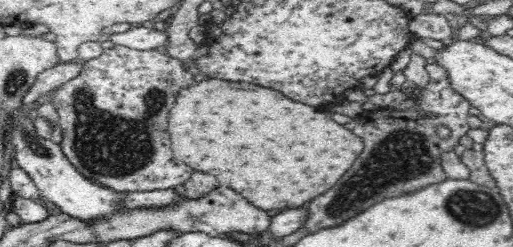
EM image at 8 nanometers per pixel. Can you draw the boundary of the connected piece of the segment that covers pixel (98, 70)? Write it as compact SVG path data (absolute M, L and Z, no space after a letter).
M115 46L112 49L103 50L103 53L99 57L86 62L83 61L78 75L67 81L57 90L54 90L52 97L52 101L56 104L56 110L60 117L61 135L64 138L64 141L59 143L63 156L69 160L69 165L73 166L81 176L85 177L85 180L91 181L91 183L101 186L101 188L107 188L111 192L117 192L118 194L168 190L174 188L176 185L181 185L183 181L187 181L191 177L193 169L189 169L185 163L181 163L179 159L173 157L171 141L169 141L169 131L167 131L167 115L169 115L169 109L175 103L175 97L177 97L179 90L185 87L185 85L193 85L195 83L194 77L195 72L187 64L173 57L169 57L167 54L159 52L156 49L135 50Z

